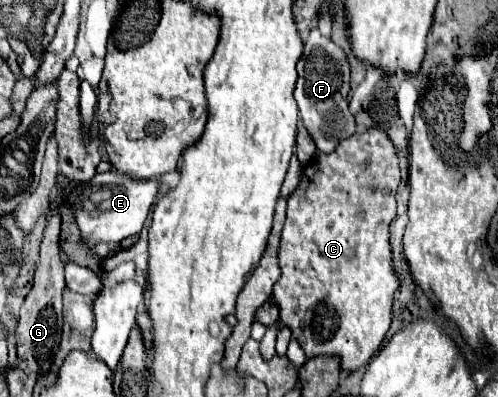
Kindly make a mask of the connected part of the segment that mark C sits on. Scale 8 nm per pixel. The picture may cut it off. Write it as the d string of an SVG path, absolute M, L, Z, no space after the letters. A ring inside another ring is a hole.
M368 129L368 131L358 131L354 133L348 141L342 141L342 145L336 147L334 153L328 155L318 155L312 163L308 163L302 169L300 183L296 191L288 197L288 211L286 211L286 223L282 229L280 237L280 249L278 249L278 265L280 265L280 279L274 285L274 301L280 309L280 321L292 331L292 339L300 343L304 349L306 357L316 357L316 355L334 355L340 357L340 369L342 371L356 371L362 365L370 361L374 351L380 347L390 321L392 321L392 301L394 293L398 289L398 277L392 273L392 251L390 251L390 241L388 241L388 227L390 221L396 217L396 189L400 185L400 169L398 169L398 155L384 131L378 129Z

